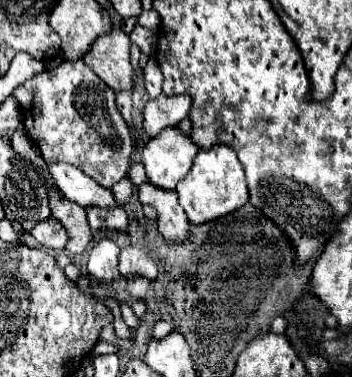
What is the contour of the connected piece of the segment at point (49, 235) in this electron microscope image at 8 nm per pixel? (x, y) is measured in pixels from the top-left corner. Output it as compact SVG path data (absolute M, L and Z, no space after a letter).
M54 217L38 223L32 229L32 235L38 241L38 245L42 245L42 247L56 249L56 251L66 249L66 229L62 229L62 225L58 225L58 221L54 221Z

